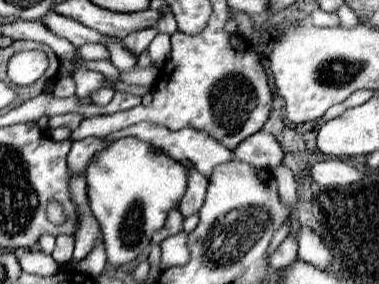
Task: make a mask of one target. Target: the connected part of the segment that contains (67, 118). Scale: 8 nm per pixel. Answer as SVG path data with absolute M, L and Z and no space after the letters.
M66 113L66 115L54 115L48 121L48 129L56 129L56 127L68 127L70 131L74 131L82 121L82 115L78 113Z

